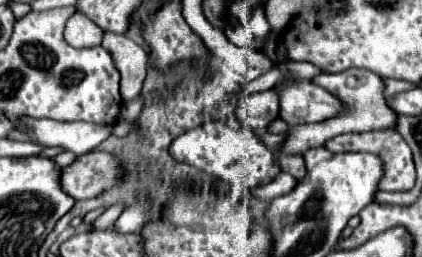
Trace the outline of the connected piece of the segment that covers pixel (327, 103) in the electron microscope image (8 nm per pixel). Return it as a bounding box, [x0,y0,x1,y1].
[279,81,343,125]

